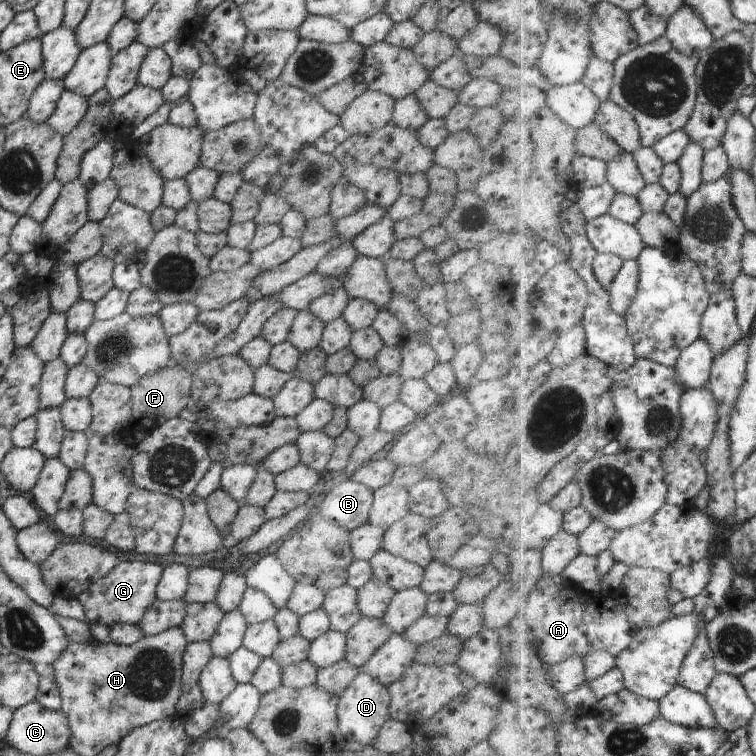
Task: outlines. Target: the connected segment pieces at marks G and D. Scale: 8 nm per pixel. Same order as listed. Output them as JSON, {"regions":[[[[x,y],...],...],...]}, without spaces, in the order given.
{"regions":[[[[142,560],[119,563],[96,584],[81,593],[77,599],[84,612],[87,622],[95,622],[112,628],[114,624],[131,624],[136,626],[142,616],[154,602],[156,602],[156,589],[163,572],[163,566],[156,563],[147,563]]],[[[359,672],[352,680],[350,686],[346,687],[344,694],[339,696],[338,708],[336,710],[338,728],[342,733],[343,740],[348,742],[360,742],[370,745],[376,740],[378,730],[390,719],[390,692],[388,687],[372,678],[366,672]]]]}

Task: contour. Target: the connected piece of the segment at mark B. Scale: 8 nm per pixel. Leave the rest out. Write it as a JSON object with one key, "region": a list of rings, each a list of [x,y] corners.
{"region":[[[349,478],[334,484],[318,512],[328,522],[351,531],[367,522],[372,500],[373,491]]]}

